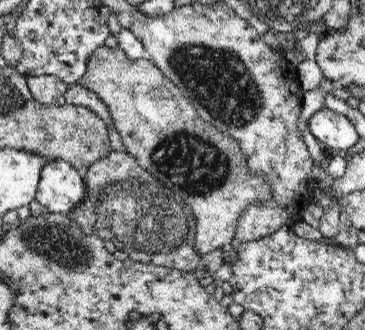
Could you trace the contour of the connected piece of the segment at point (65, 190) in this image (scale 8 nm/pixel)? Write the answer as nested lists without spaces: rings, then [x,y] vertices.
[[[48,160],[42,165],[36,201],[55,214],[72,211],[85,197],[85,184],[80,171],[68,161]]]

